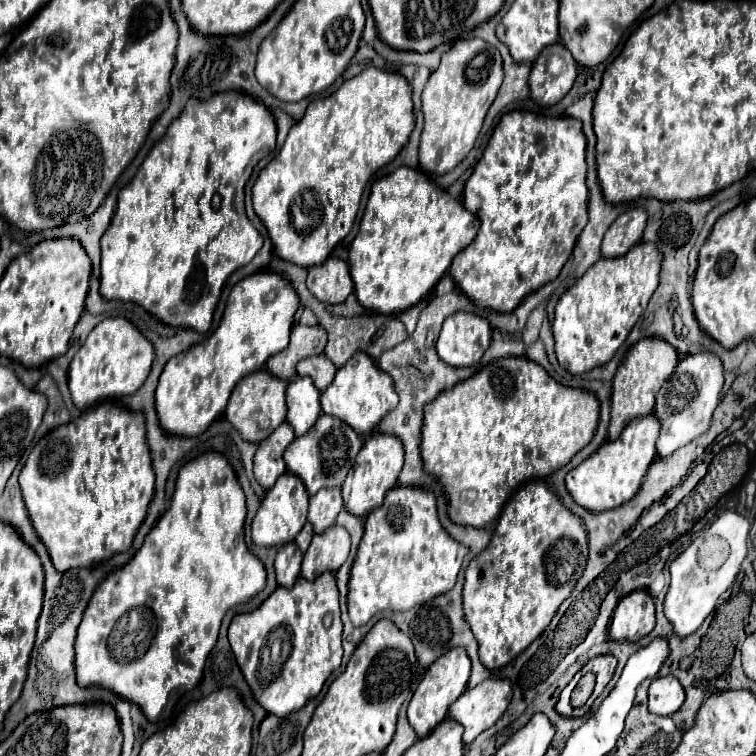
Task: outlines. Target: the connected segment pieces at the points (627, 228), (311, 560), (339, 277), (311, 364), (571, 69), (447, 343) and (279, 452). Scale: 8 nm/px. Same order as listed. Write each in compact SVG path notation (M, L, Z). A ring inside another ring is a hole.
M633 208L621 214L605 232L601 254L605 258L617 258L627 254L631 246L635 246L641 240L645 224L647 224L647 212L643 208Z
M331 526L323 534L315 534L311 546L303 554L301 576L307 580L315 580L323 572L335 572L349 556L351 538L349 532L341 526Z
M329 256L325 264L307 270L307 288L317 300L325 304L343 302L353 290L349 264L341 258Z
M319 354L319 356L311 356L311 358L305 358L297 364L297 374L299 376L309 376L313 378L315 386L319 390L325 390L333 378L335 378L335 364L325 356L325 354Z
M561 44L543 48L539 58L533 62L529 76L531 98L541 106L557 104L571 88L577 78L577 62L571 52Z
M457 312L443 322L437 354L449 366L473 366L491 346L491 324L487 318Z
M283 422L267 440L263 440L255 452L255 478L257 482L269 490L281 474L285 474L285 462L283 462L283 452L285 448L293 442L295 432L291 424Z

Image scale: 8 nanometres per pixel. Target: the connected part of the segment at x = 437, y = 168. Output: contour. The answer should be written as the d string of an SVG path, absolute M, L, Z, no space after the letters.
M481 38L457 40L443 56L423 90L425 128L419 146L419 164L427 174L451 172L473 148L483 118L503 80L503 60L495 46Z

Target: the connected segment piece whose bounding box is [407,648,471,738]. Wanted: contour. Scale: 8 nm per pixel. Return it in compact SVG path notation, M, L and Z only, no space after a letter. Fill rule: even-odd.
M453 648L449 650L445 656L441 656L439 660L435 660L421 684L417 686L411 702L409 702L409 708L407 708L407 718L409 718L409 724L411 728L417 732L419 738L425 738L429 736L447 716L447 710L449 706L465 692L467 688L467 680L469 680L469 670L471 670L471 662L469 662L469 656L465 652L465 648Z

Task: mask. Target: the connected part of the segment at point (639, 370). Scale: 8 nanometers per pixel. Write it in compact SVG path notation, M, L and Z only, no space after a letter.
M643 338L635 346L631 346L625 360L617 368L617 374L615 374L615 380L613 380L609 440L615 440L621 434L621 430L627 426L627 422L631 422L633 418L647 416L647 414L653 412L655 392L675 372L677 364L679 364L677 350L661 338Z

